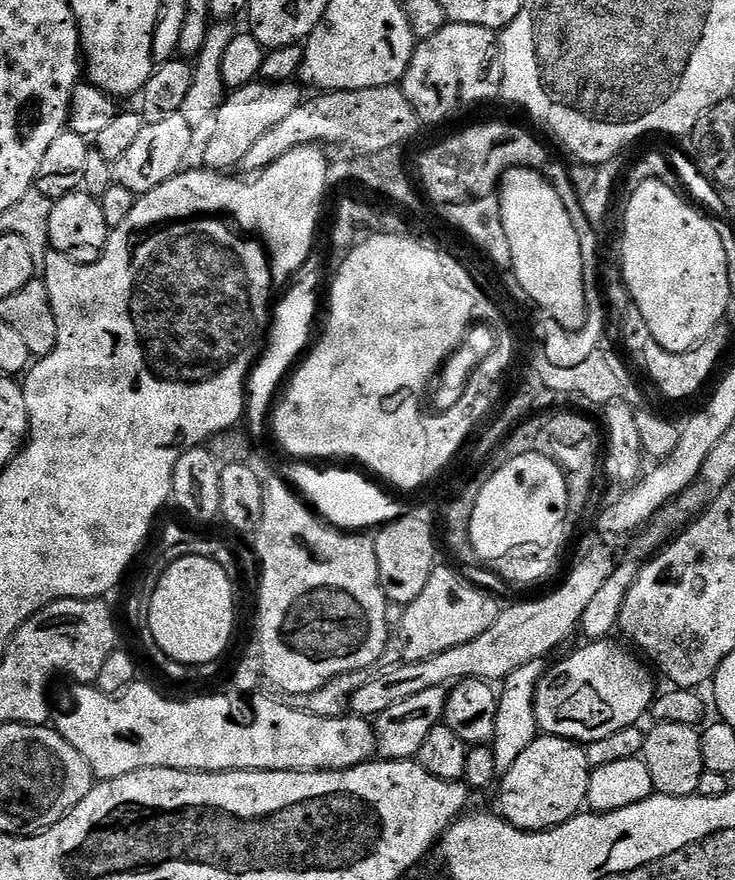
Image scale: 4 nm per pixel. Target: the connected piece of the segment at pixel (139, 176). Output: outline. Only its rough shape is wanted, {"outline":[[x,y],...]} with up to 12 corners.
{"outline":[[145,124],[111,161],[118,186],[144,196],[185,167],[194,126]]}

